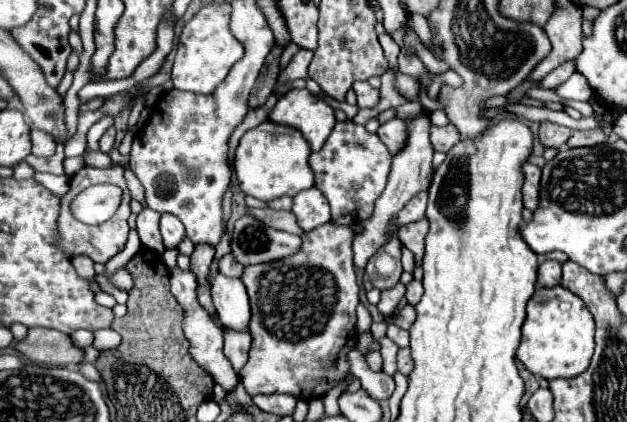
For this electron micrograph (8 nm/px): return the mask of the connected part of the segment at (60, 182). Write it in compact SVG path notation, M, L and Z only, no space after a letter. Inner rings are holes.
M35 173L33 175L35 177L35 181L37 183L41 183L43 187L49 187L51 191L55 191L55 195L63 195L69 187L67 187L67 177L65 175L61 175L61 177L57 177L57 175L51 175L51 173Z

